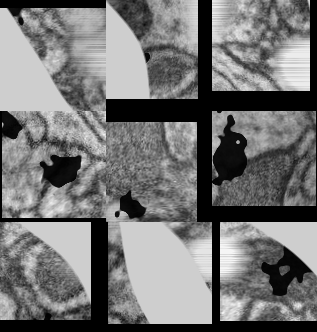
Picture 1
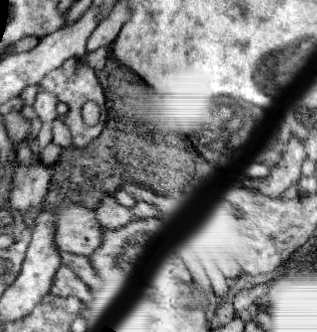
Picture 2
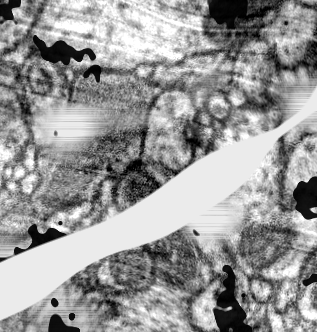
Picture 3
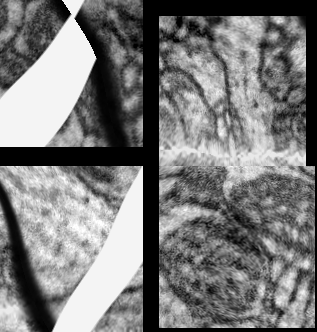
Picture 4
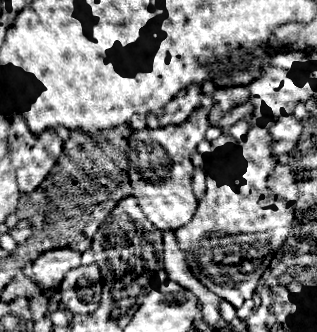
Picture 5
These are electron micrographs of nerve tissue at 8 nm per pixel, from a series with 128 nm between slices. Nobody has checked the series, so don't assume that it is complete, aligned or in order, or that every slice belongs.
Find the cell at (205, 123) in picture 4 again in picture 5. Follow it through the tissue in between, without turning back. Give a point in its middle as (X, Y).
(286, 130)

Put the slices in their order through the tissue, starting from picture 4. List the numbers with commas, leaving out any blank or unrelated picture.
4, 5, 3, 1, 2

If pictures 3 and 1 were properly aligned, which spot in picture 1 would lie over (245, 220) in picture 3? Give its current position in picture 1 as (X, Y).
(80, 130)

